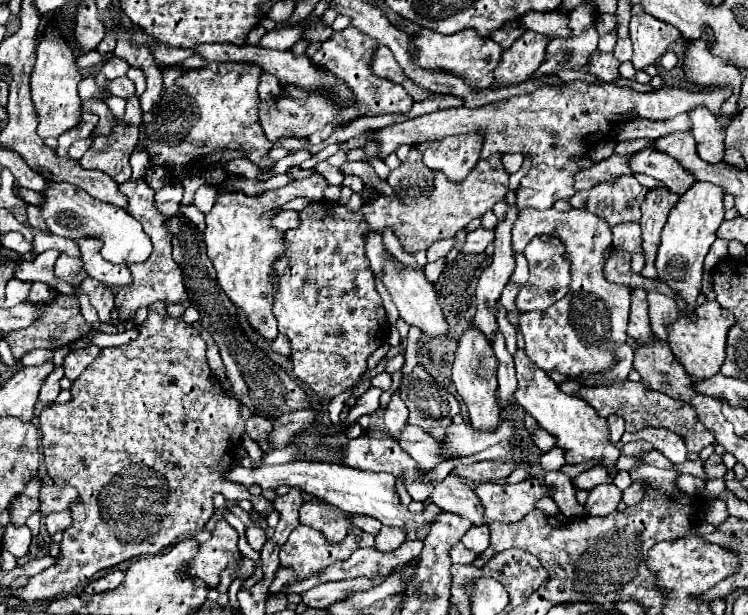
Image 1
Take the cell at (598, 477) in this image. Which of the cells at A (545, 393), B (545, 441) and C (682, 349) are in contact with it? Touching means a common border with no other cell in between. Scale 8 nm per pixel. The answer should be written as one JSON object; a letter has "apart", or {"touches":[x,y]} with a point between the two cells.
{"A":{"touches":[607,467]},"B":"apart","C":"apart"}

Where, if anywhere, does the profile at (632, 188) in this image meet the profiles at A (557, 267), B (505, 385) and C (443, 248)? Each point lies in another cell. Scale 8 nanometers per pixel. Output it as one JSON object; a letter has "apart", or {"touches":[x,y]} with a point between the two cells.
{"A":"apart","B":"apart","C":"apart"}

